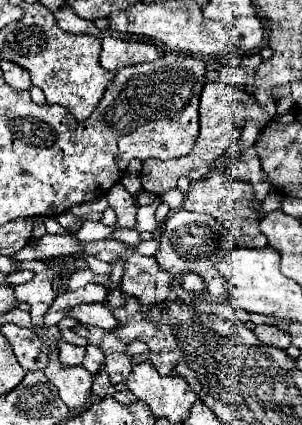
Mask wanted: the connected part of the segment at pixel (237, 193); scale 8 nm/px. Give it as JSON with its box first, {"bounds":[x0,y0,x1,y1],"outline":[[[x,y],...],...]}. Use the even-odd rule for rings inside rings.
{"bounds":[183,170,267,248],"outline":[[[211,170],[209,176],[205,176],[203,180],[191,184],[191,190],[185,194],[183,208],[191,210],[191,212],[211,214],[235,238],[237,246],[247,246],[247,248],[263,248],[263,246],[267,246],[267,238],[259,230],[259,218],[257,218],[259,204],[253,200],[251,186],[241,182],[241,180],[231,182],[219,170]]]}

